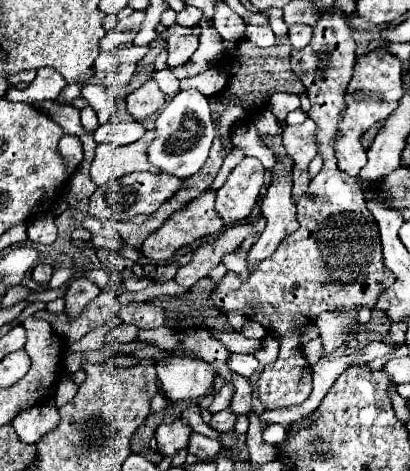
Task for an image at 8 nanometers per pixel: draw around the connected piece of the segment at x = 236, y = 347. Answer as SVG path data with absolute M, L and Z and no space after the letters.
M211 331L217 339L221 339L221 343L231 349L231 353L255 353L259 349L263 349L263 339L247 339L241 333L221 333L221 331Z

